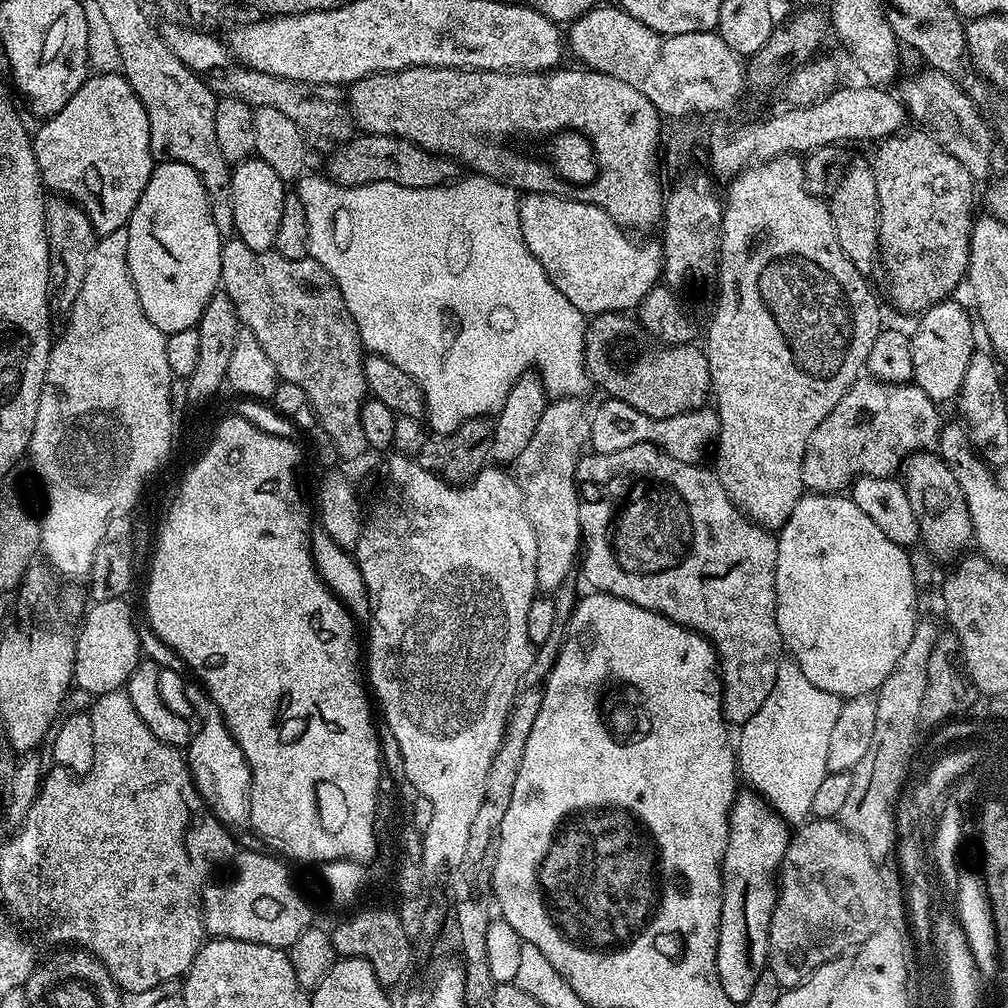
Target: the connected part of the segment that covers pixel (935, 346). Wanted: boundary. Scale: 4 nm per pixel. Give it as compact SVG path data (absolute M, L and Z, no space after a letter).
M952 298L941 300L940 303L932 305L923 312L916 324L916 329L911 329L910 359L914 361L914 370L912 371L912 380L930 398L937 402L943 400L955 401L960 393L960 387L966 375L966 366L969 365L970 356L974 350L974 326L972 325L974 316L967 307L957 304Z

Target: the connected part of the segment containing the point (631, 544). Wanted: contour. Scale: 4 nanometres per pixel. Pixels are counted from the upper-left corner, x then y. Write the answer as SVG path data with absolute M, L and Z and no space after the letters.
M642 444L618 450L617 453L598 453L593 451L580 457L576 467L578 495L580 498L580 535L582 537L582 566L584 576L588 579L588 588L598 592L609 592L611 596L622 598L626 602L634 602L634 606L642 606L651 612L660 612L670 618L675 624L681 624L692 632L699 632L712 643L716 650L716 659L720 662L720 682L724 697L722 710L724 719L732 726L743 726L758 709L770 689L774 686L774 678L778 678L778 666L785 659L786 649L784 639L778 630L776 621L776 536L761 524L755 524L749 516L744 515L736 503L728 497L727 490L716 479L711 467L704 468L703 463L687 464L680 462L670 454L658 448L655 444Z

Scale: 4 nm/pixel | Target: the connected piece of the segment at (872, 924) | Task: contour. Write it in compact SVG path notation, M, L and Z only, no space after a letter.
M812 818L799 825L791 833L784 861L780 863L776 905L768 927L767 971L778 978L781 989L797 988L814 970L839 958L848 944L872 934L884 916L884 901L888 898L882 880L873 872L867 852L841 831L837 819Z

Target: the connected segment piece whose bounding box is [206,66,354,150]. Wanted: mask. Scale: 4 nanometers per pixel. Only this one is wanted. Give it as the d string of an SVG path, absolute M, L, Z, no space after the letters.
M230 66L209 72L206 79L209 90L216 93L217 97L238 97L255 109L271 106L274 110L281 111L302 133L309 149L331 149L353 135L354 121L347 106L345 89L341 85L302 83L243 66Z

